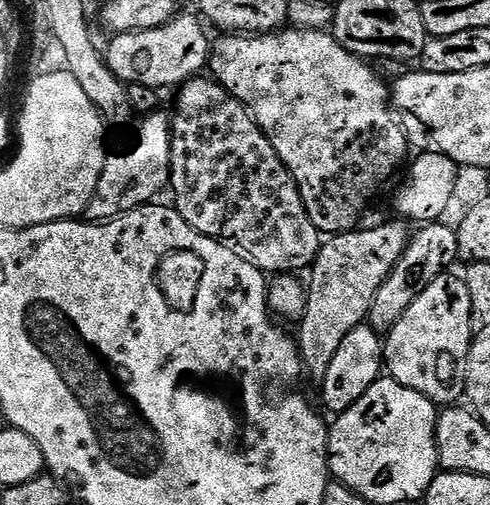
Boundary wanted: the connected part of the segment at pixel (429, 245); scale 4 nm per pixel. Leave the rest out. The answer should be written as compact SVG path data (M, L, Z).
M430 222L419 228L422 229L419 232L417 229L411 235L410 245L404 250L400 262L396 262L380 290L376 290L376 298L372 298L368 324L379 334L389 334L396 322L404 318L408 306L412 306L417 296L428 290L428 286L436 282L436 278L447 275L453 269L450 267L453 266L454 260L459 259L458 233L451 225L449 228L446 222Z

